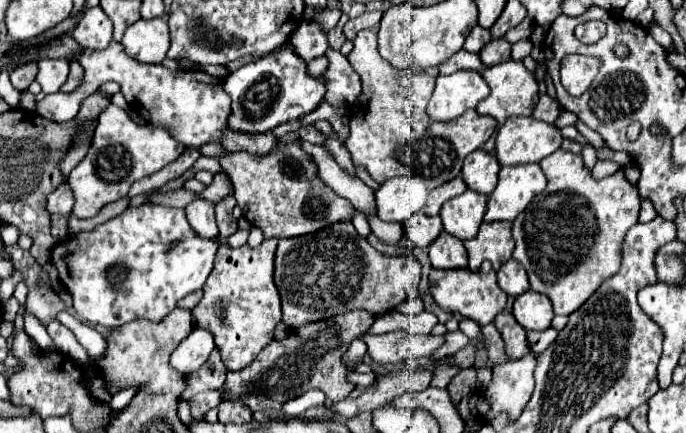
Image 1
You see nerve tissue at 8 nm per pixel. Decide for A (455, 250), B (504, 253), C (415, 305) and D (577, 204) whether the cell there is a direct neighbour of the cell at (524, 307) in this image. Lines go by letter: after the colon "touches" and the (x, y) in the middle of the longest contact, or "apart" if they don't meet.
A: apart
B: apart
C: apart
D: touches (547, 297)

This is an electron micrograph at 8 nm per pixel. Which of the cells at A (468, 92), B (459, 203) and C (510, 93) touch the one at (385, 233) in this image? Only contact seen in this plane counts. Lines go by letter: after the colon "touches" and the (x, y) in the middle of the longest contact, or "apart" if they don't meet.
A: apart
B: apart
C: apart

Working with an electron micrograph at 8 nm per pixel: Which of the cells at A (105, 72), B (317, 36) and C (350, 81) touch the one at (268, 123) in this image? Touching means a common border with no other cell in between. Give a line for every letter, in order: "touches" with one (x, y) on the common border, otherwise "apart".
A: touches (229, 100)
B: touches (298, 54)
C: touches (326, 87)

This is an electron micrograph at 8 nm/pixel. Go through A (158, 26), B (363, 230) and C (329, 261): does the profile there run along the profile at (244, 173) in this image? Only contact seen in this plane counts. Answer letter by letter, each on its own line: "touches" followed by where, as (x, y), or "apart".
A: apart
B: touches (353, 216)
C: touches (317, 230)

